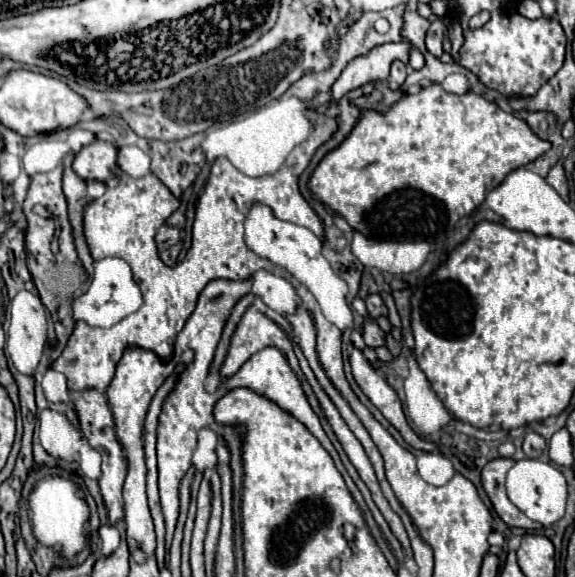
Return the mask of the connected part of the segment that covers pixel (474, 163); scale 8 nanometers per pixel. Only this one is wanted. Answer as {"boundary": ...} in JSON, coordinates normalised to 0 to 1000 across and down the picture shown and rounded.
{"boundary":[[[746,146],[746,149],[732,153],[732,159],[725,159],[725,163],[704,163],[701,170],[694,170],[694,173],[690,173],[677,191],[670,191],[670,194],[659,194],[659,191],[628,194],[624,211],[617,215],[617,222],[610,225],[610,232],[607,232],[583,260],[569,263],[569,267],[562,270],[562,277],[551,284],[551,291],[541,298],[541,308],[537,308],[534,322],[537,322],[537,333],[541,333],[541,340],[544,340],[548,347],[562,350],[562,354],[572,357],[579,367],[586,367],[590,374],[597,374],[597,378],[607,385],[607,392],[610,392],[614,399],[621,399],[621,402],[628,402],[628,406],[635,406],[635,409],[645,409],[649,416],[666,416],[666,419],[743,416],[743,419],[760,419],[760,416],[767,416],[767,412],[777,412],[777,409],[788,402],[791,388],[795,388],[802,378],[816,374],[830,357],[837,357],[840,347],[843,347],[843,340],[847,340],[847,333],[854,333],[861,322],[868,322],[871,312],[875,312],[885,298],[892,298],[892,295],[899,295],[899,291],[906,291],[906,288],[927,281],[930,274],[937,274],[941,267],[948,267],[955,256],[958,256],[958,250],[948,246],[948,243],[941,243],[937,236],[930,236],[930,232],[923,229],[923,222],[917,218],[913,208],[899,205],[899,201],[889,198],[889,194],[875,194],[864,180],[843,173],[840,166],[830,166],[830,163],[823,163],[823,159],[809,159],[809,163],[798,166],[798,163],[774,159],[763,146]]]}

